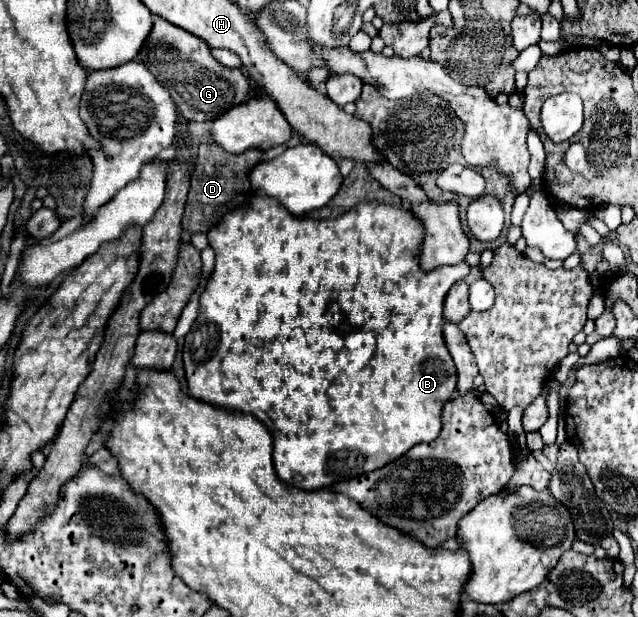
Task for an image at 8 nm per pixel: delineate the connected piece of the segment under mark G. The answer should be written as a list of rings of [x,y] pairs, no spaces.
[[[153,16],[153,28],[139,50],[139,60],[171,94],[187,124],[197,126],[197,130],[191,130],[193,148],[203,142],[213,142],[209,132],[213,120],[223,116],[223,112],[229,112],[233,106],[243,104],[249,92],[249,78],[245,78],[241,70],[223,68],[223,64],[211,56],[211,48],[205,40],[177,28],[161,16]]]

